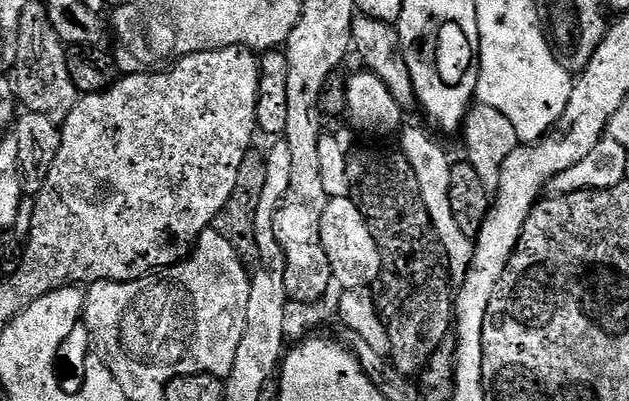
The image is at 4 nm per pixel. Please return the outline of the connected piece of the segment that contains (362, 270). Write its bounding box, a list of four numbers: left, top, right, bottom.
[321,196,383,290]

